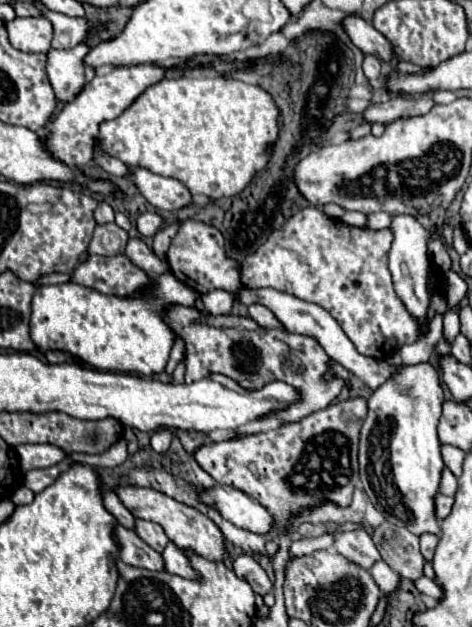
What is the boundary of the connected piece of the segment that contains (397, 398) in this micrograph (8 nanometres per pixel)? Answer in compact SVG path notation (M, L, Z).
M420 362L412 366L400 364L396 366L396 372L368 398L368 414L360 432L360 480L364 484L368 500L388 522L404 526L416 536L424 532L440 536L442 532L434 518L434 496L438 492L440 474L444 468L436 434L442 402L444 390L440 386L440 374L436 366L432 366L430 362Z

